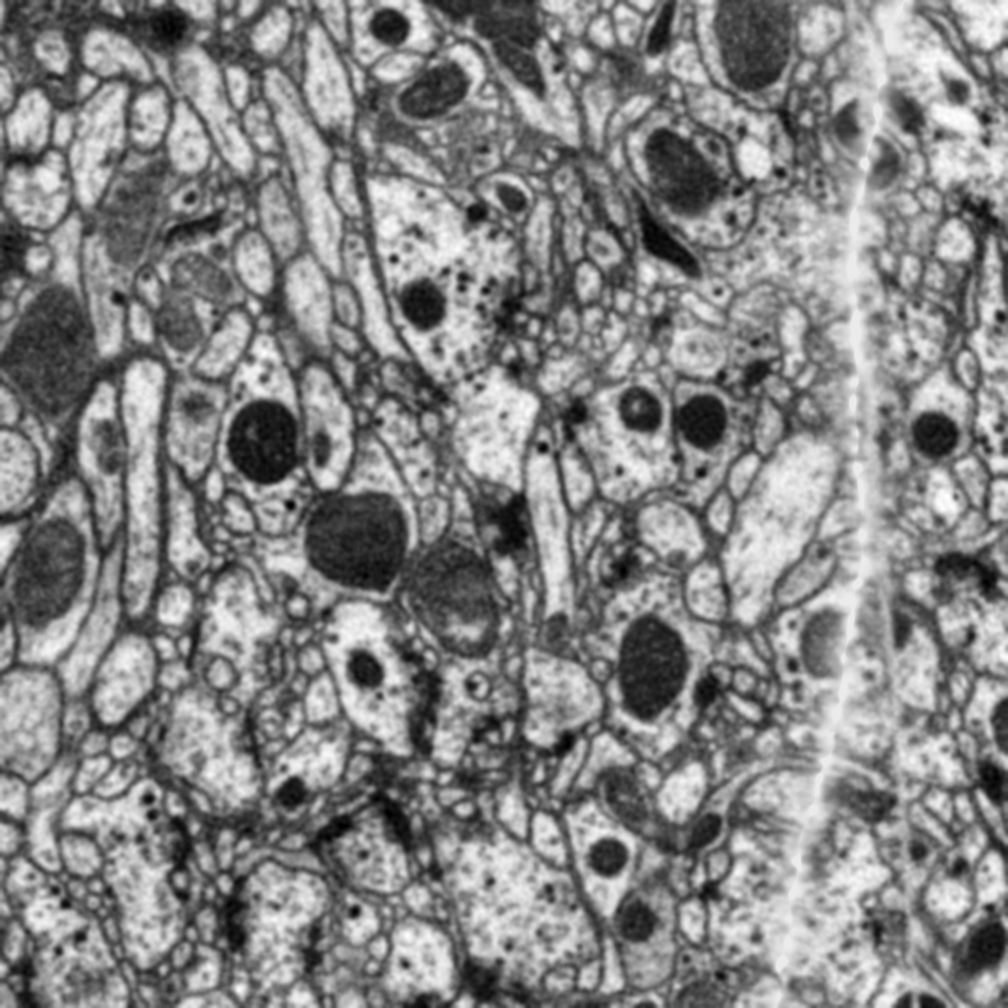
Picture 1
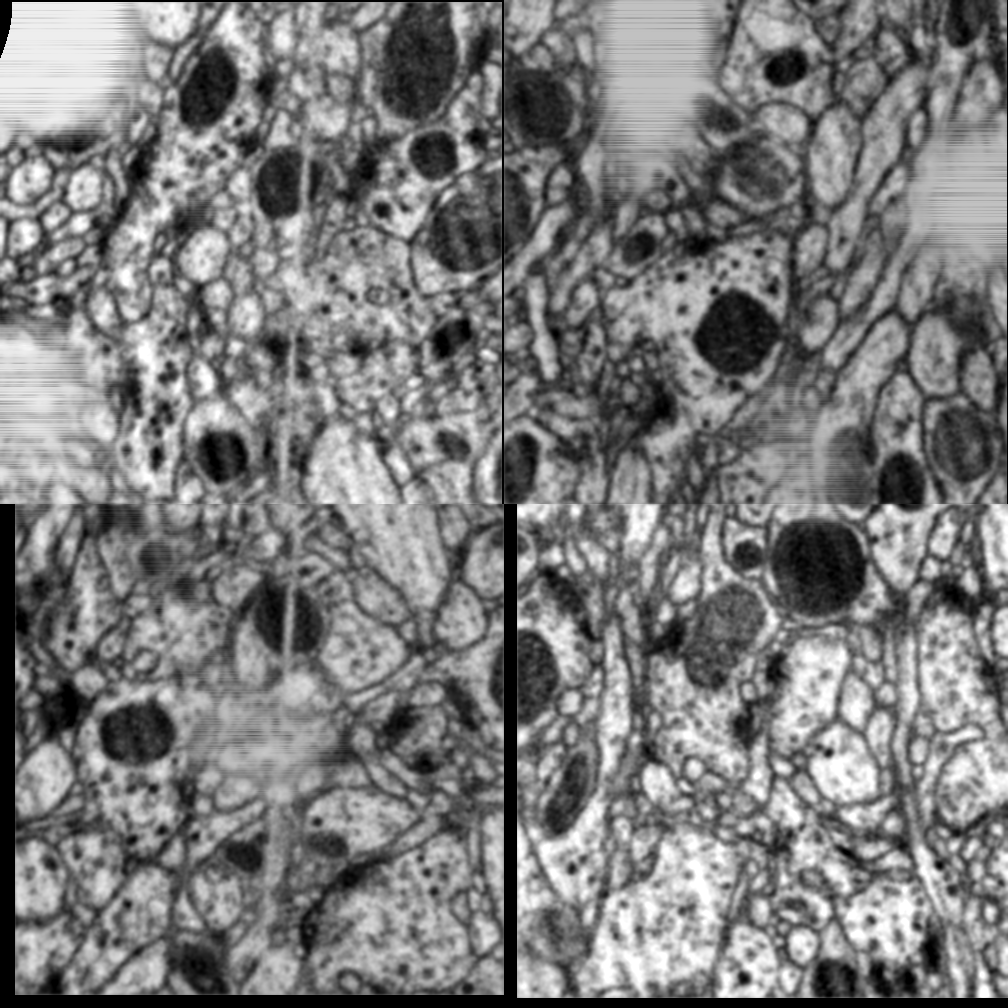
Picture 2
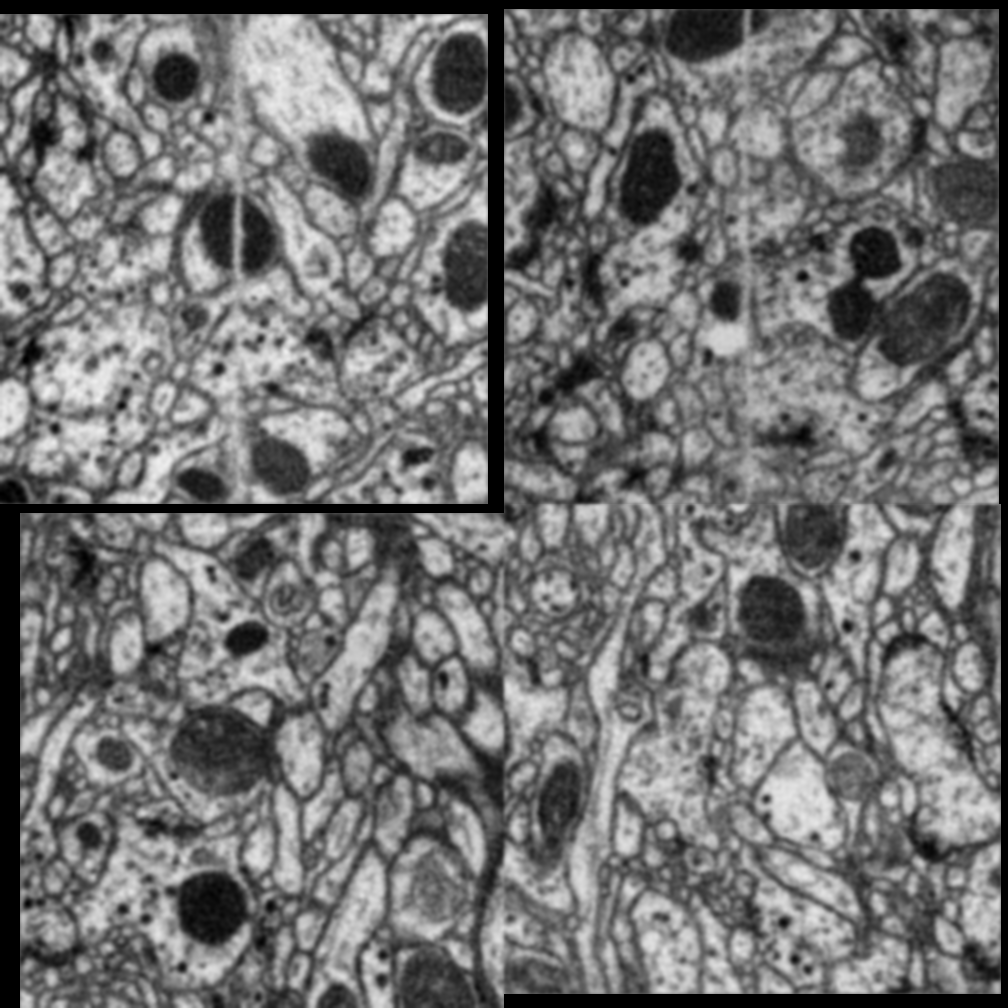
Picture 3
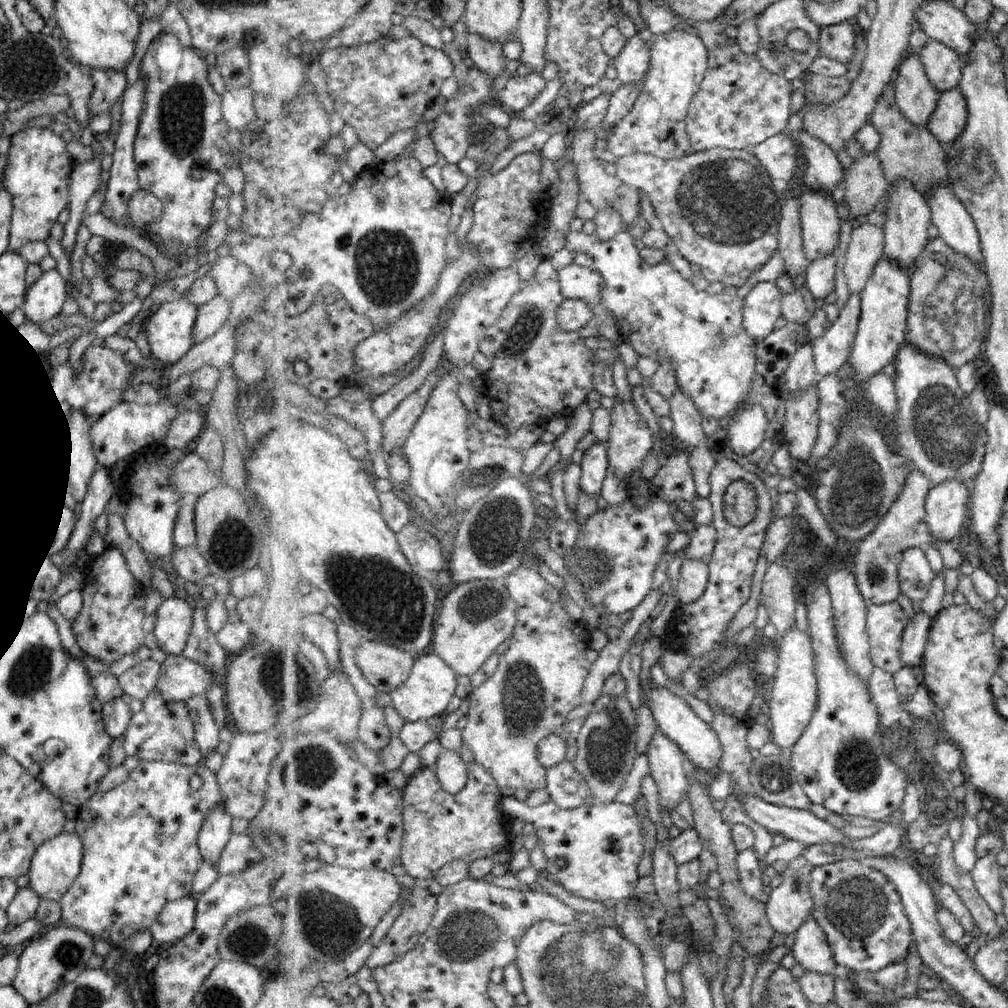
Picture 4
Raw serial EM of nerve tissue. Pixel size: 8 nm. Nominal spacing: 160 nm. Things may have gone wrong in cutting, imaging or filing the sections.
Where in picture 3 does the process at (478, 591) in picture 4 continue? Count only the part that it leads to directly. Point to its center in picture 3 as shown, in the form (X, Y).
(439, 160)

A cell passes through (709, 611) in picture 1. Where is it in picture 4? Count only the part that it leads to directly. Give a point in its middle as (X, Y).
(427, 695)

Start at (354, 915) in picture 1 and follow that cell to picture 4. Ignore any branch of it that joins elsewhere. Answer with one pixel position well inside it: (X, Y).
(812, 950)

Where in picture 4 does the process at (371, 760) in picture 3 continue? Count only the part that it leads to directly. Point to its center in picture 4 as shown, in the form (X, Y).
(866, 180)

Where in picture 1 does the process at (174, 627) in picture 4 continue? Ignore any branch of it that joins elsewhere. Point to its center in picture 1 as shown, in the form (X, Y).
(1005, 495)

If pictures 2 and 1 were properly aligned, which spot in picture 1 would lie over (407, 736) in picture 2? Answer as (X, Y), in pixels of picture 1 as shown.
(772, 712)

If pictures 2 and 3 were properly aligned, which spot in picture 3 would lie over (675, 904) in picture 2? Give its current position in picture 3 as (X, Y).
(655, 970)

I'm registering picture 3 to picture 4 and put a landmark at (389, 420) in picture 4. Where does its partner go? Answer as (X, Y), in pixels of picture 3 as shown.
(853, 464)

